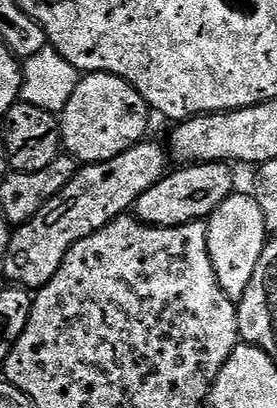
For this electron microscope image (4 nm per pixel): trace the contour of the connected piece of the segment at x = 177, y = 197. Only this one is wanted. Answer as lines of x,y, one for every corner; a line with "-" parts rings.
202,162
188,164
184,170
173,169
165,173
161,182
154,184
142,196
136,198
134,207
135,217
145,226
185,226
187,222
206,220
222,204
222,200
229,198
237,189
232,179
231,165
222,162

